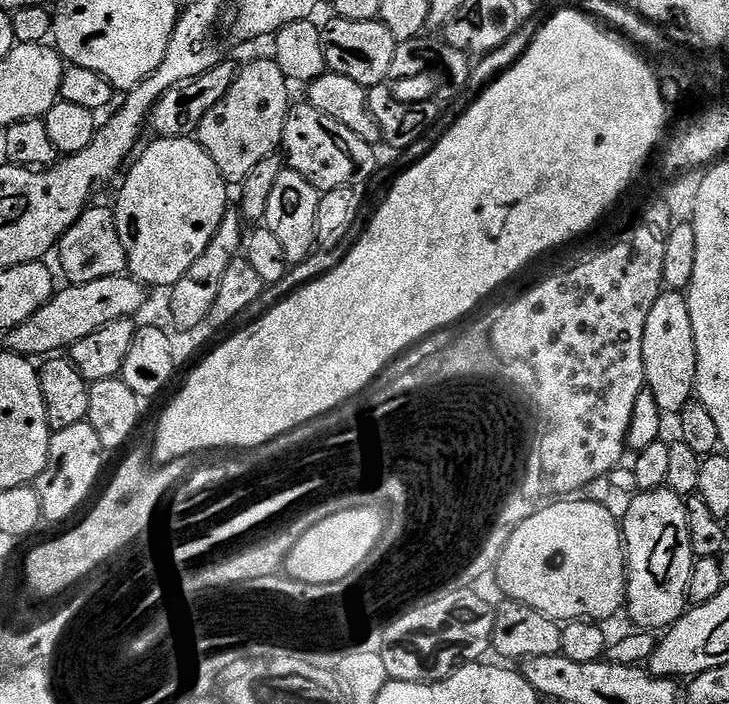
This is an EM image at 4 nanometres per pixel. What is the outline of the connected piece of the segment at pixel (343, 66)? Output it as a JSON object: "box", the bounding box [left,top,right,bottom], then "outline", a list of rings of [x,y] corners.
{"box":[320,18,398,90],"outline":[[[332,18],[328,25],[323,25],[320,37],[327,71],[351,78],[361,84],[365,90],[383,85],[388,80],[390,62],[394,62],[398,42],[379,19],[350,22]]]}

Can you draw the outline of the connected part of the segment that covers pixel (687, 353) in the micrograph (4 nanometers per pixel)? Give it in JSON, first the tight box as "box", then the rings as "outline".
{"box":[642,290,696,414],"outline":[[[680,290],[661,291],[660,297],[650,306],[650,318],[646,318],[646,330],[642,334],[642,362],[644,363],[644,382],[647,391],[652,392],[654,402],[664,414],[678,414],[693,399],[696,386],[696,343],[694,326],[690,322],[688,298]]]}

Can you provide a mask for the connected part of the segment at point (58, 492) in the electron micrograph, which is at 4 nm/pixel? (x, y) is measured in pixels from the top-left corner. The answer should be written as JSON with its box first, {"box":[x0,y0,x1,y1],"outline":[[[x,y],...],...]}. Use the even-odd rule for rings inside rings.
{"box":[34,422,106,524],"outline":[[[87,422],[53,432],[44,472],[34,482],[42,506],[42,517],[47,523],[49,520],[52,524],[60,524],[83,506],[84,499],[91,494],[104,468],[104,456],[106,450],[98,434],[94,434],[94,426]]]}

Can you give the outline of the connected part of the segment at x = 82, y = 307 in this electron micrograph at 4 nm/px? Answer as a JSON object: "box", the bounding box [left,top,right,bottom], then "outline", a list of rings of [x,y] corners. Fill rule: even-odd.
{"box":[7,274,145,358],"outline":[[[128,274],[64,286],[61,292],[59,289],[53,295],[46,306],[42,306],[29,320],[7,333],[7,351],[29,358],[44,358],[49,354],[59,353],[56,352],[59,348],[67,349],[82,338],[94,334],[99,328],[114,323],[115,320],[135,317],[135,312],[144,304],[144,292],[145,285],[139,280],[132,279]]]}

